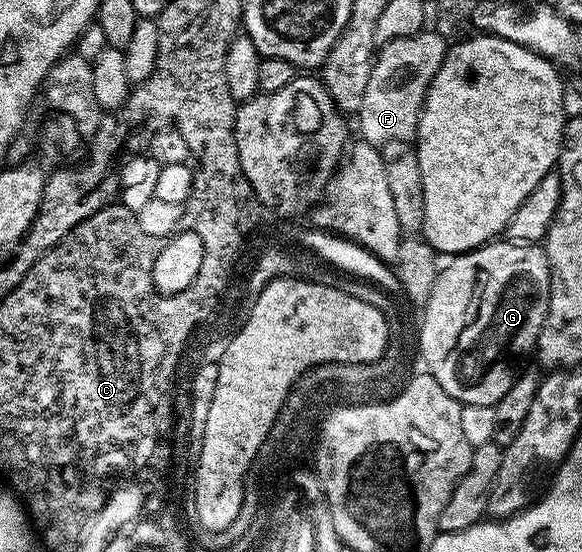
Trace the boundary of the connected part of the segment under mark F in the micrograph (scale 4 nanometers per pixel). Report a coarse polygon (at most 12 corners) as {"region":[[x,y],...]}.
{"region":[[431,31],[376,51],[358,135],[387,150],[418,137],[449,40]]}

